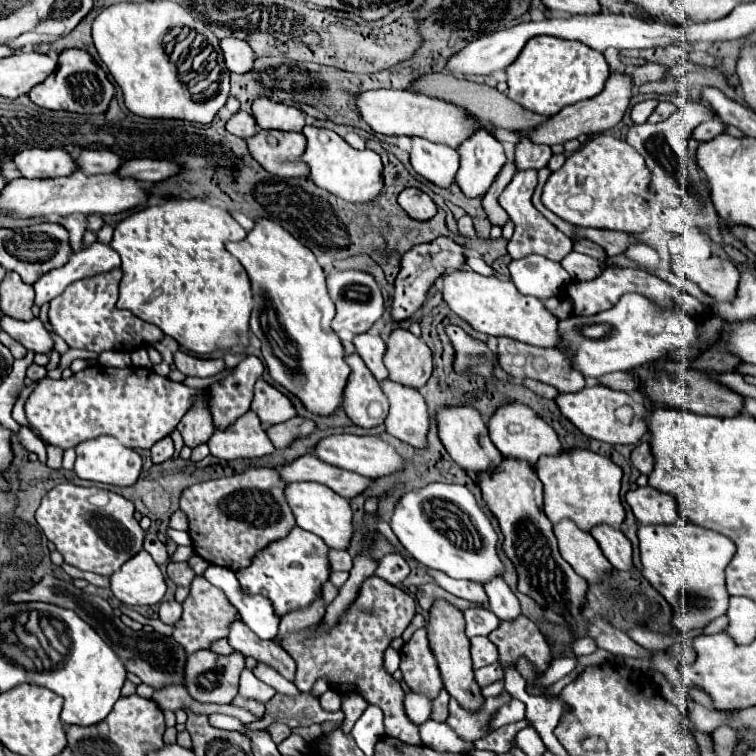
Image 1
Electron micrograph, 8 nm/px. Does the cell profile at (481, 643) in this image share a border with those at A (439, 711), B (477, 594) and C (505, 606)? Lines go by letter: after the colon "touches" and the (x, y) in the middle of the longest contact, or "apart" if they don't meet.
A: apart
B: apart
C: apart

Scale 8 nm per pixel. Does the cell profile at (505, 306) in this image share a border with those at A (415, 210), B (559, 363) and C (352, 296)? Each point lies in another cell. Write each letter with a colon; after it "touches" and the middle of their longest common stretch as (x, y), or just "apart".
A: apart
B: touches (525, 342)
C: apart

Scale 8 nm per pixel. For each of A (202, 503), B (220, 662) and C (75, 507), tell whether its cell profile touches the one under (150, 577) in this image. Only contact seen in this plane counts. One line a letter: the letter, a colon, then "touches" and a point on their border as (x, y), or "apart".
A: apart
B: apart
C: touches (125, 562)

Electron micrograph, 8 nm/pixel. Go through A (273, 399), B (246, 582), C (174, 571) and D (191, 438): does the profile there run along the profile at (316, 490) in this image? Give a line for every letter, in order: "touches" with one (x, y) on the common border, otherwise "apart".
A: apart
B: touches (314, 534)
C: apart
D: apart

